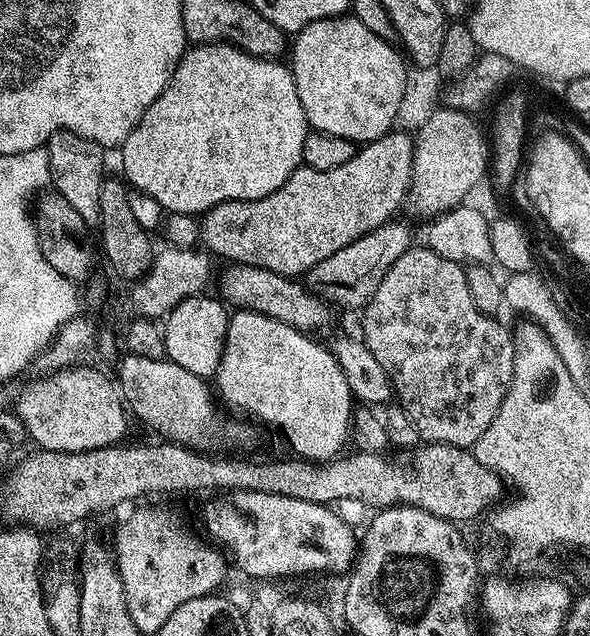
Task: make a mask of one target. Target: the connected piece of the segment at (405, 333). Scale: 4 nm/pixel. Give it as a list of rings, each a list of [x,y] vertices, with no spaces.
[[[429,248],[422,249],[407,250],[405,256],[401,256],[401,260],[397,260],[397,264],[393,264],[393,268],[389,268],[389,272],[385,272],[385,280],[381,280],[381,284],[377,284],[377,292],[373,292],[373,296],[361,310],[361,314],[363,314],[361,341],[369,348],[369,352],[373,352],[377,364],[381,364],[381,368],[385,370],[385,376],[391,381],[394,397],[401,403],[404,412],[409,416],[409,420],[413,420],[413,428],[417,428],[420,439],[424,443],[470,448],[475,445],[481,436],[481,432],[485,432],[485,428],[489,428],[489,424],[493,424],[493,416],[497,416],[497,408],[501,408],[501,400],[505,400],[509,380],[513,380],[515,339],[512,331],[506,330],[498,322],[500,320],[498,317],[482,314],[473,304],[473,296],[469,296],[467,271],[460,263],[445,260],[445,256],[441,256]]]

